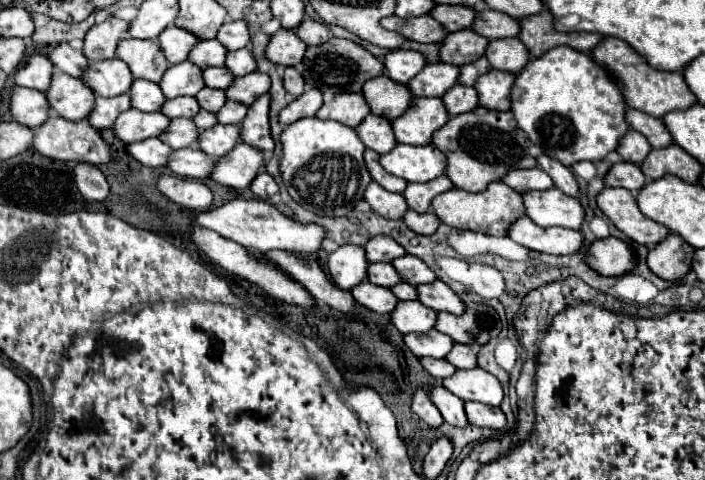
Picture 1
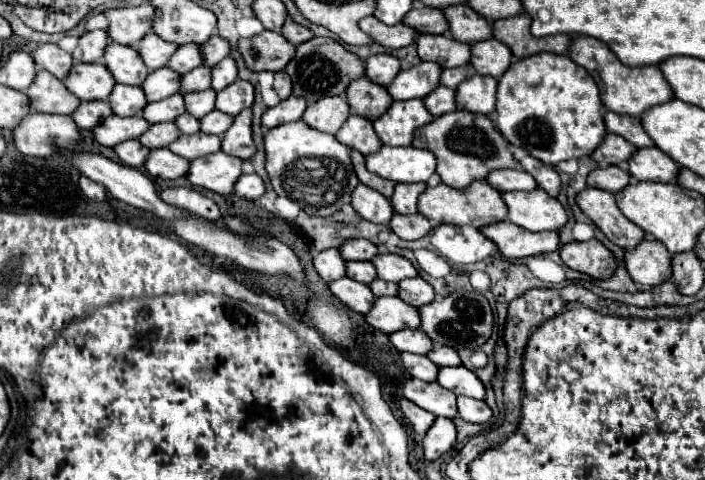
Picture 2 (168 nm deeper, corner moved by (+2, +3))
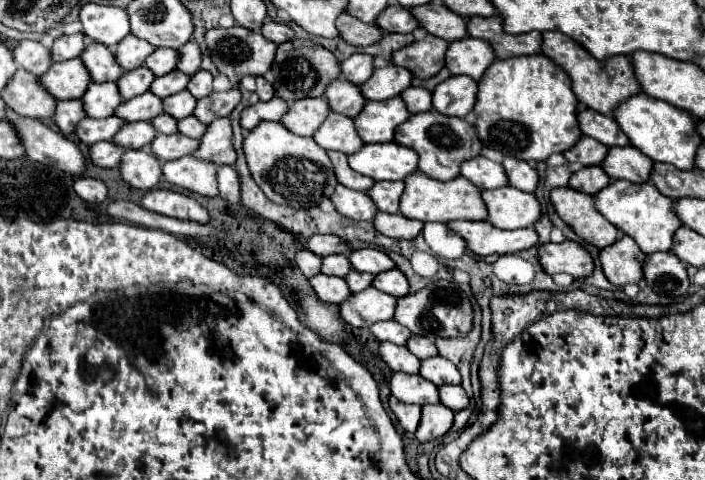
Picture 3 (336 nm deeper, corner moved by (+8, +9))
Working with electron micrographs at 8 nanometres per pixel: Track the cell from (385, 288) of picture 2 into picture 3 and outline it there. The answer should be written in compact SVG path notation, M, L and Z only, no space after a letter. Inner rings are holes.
M351 271L349 275L347 275L347 285L351 285L351 293L359 293L359 291L363 291L363 289L367 289L367 287L371 287L371 281L375 279L375 275L371 275L371 273L359 273L359 271Z

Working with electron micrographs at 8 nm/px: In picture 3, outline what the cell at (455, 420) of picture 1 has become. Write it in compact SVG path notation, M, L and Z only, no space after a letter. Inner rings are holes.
M393 373L391 377L391 393L403 403L439 403L439 389L431 381L421 375Z

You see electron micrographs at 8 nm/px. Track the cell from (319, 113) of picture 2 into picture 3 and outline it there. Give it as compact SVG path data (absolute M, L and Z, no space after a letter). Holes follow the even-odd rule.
M325 97L299 99L293 103L293 107L289 107L289 111L283 115L281 123L291 133L311 137L315 133L315 129L319 129L319 125L327 119L329 111L331 111L331 107L327 105Z

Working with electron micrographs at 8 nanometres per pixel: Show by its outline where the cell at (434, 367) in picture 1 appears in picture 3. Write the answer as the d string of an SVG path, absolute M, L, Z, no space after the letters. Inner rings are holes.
M381 343L379 355L391 367L391 371L419 373L421 361L407 347L399 347L399 345L393 345L393 343Z

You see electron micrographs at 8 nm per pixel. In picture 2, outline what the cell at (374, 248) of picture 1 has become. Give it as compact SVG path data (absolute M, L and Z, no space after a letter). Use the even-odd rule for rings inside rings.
M347 239L341 243L339 253L345 261L369 261L377 255L377 247L373 247L367 239Z

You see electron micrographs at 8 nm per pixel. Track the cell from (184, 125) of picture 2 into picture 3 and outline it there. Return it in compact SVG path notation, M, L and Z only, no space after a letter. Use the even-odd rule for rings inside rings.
M163 113L159 117L153 119L153 127L159 131L159 133L165 133L165 135L171 135L171 133L177 133L177 121L175 117Z

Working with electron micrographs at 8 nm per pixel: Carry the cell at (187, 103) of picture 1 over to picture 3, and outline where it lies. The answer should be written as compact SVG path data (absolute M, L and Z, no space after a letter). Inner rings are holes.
M143 93L139 97L133 97L121 103L115 111L115 115L123 117L125 121L149 121L161 113L163 113L163 99L155 97L153 93Z

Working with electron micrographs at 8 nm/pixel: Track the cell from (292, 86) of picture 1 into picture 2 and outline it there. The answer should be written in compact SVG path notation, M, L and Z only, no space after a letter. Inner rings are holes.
M285 71L275 73L275 83L273 89L277 91L279 99L287 99L291 95L291 83L289 83L289 75L285 75Z

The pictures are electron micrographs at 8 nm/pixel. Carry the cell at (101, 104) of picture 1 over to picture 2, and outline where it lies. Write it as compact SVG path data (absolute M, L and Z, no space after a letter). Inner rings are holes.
M83 101L71 113L71 119L77 123L79 129L91 129L97 123L101 123L101 119L107 119L109 115L111 115L111 111L105 101Z

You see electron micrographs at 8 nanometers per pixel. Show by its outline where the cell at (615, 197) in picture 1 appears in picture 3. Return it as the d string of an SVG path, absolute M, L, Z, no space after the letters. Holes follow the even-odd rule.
M559 187L551 191L551 201L561 219L569 223L583 241L597 245L599 249L615 243L619 229L603 219L595 209L595 199L591 195L571 187Z

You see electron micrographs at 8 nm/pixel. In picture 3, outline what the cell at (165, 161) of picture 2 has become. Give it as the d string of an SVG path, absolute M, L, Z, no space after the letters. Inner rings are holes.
M125 151L121 159L121 177L139 189L153 189L163 177L161 161L151 151Z

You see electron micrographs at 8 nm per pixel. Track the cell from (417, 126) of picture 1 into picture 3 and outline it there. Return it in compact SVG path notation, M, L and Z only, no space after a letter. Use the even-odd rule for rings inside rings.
M395 97L391 101L367 101L353 121L365 143L385 143L395 139L395 129L407 121L407 117L409 113L405 101Z

